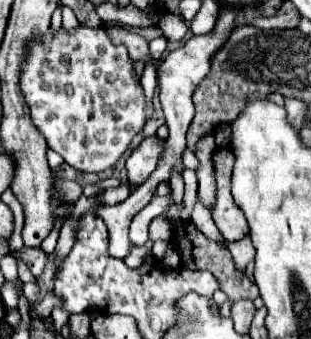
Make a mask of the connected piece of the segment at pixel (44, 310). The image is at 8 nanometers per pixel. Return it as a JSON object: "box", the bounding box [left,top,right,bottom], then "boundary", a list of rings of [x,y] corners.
{"box":[30,292,60,318],"boundary":[[[48,292],[44,300],[36,302],[36,306],[30,306],[30,316],[42,316],[42,318],[46,318],[46,316],[50,316],[52,308],[56,308],[56,306],[60,306],[60,300],[54,298],[52,292]]]}

